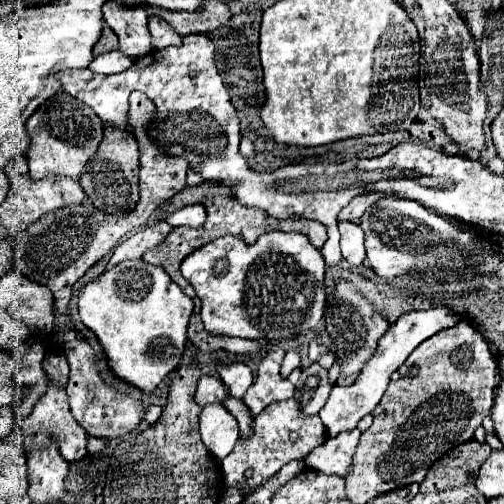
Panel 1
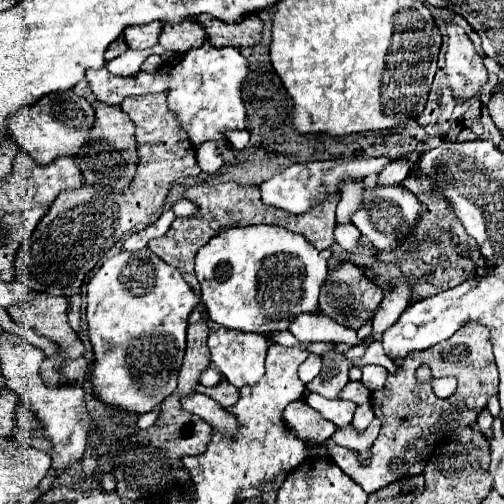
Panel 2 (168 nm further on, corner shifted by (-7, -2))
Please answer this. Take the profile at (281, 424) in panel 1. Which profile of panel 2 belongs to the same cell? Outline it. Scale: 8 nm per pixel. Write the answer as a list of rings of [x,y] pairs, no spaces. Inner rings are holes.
[[[296,400],[288,404],[288,408],[284,408],[282,412],[282,420],[284,420],[284,426],[306,446],[324,444],[336,432],[336,426],[324,420],[320,412],[312,410],[306,404],[306,400]]]

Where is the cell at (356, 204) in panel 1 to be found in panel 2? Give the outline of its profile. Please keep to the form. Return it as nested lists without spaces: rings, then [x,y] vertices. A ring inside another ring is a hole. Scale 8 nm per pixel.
[[[400,158],[398,162],[394,160],[378,174],[376,186],[394,186],[394,184],[398,186],[408,174],[410,174],[410,162],[406,158]]]

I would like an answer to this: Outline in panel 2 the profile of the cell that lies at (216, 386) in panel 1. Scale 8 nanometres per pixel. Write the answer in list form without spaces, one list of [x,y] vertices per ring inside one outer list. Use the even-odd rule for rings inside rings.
[[[208,368],[204,372],[204,376],[200,376],[200,384],[204,384],[204,386],[218,386],[220,380],[222,380],[222,376],[216,368]]]

